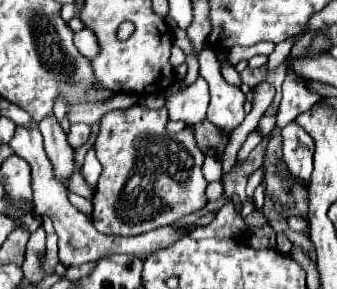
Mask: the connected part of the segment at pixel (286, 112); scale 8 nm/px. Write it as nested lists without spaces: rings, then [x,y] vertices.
[[[287,70],[287,78],[283,82],[283,98],[279,104],[279,110],[275,114],[277,128],[287,126],[297,118],[297,114],[303,114],[309,110],[321,96],[315,92],[309,92],[305,84],[295,76],[293,70]]]

